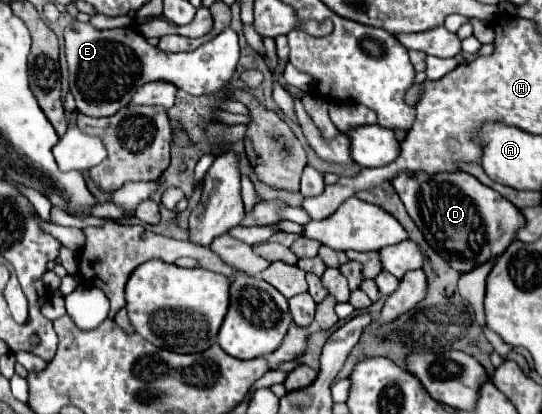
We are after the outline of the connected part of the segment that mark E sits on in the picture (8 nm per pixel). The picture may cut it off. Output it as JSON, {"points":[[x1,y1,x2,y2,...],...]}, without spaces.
{"points":[[73,20,65,28,65,52,69,64,69,90,77,102,77,112,93,118,113,116,119,108,127,106,133,92,147,82,169,82,189,94,215,94,223,90,237,66,239,44,237,34,225,28,213,40,193,52,167,54,151,46,133,28,95,30,91,24]]}

